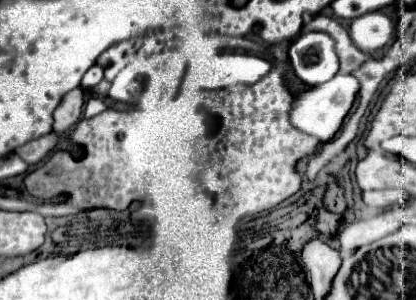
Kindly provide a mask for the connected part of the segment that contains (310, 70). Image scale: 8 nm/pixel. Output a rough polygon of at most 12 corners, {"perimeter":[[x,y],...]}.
{"perimeter":[[327,33],[299,35],[289,47],[295,75],[321,85],[339,71]]}

